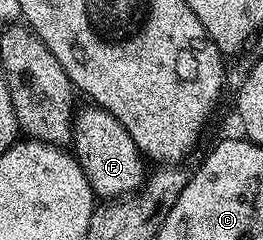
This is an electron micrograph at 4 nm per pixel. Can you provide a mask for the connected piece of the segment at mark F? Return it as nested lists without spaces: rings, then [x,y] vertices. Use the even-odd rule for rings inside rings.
[[[94,104],[88,107],[88,110],[80,109],[73,122],[73,153],[79,159],[79,167],[85,172],[92,190],[100,199],[114,200],[136,193],[145,182],[144,155],[140,154],[137,144],[133,144],[133,136],[125,132],[123,125],[108,110]]]

